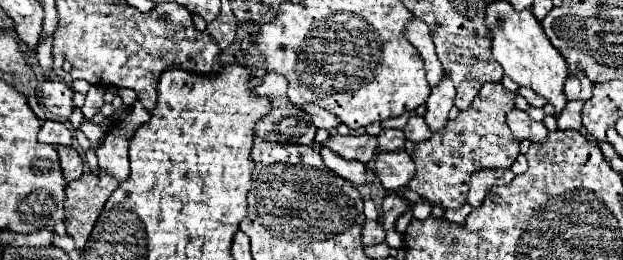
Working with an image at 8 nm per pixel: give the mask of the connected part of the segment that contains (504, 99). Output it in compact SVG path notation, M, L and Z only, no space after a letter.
M487 82L467 110L461 110L455 120L449 120L443 130L429 140L419 142L413 152L417 174L407 184L421 198L443 208L459 208L467 202L469 176L483 168L511 168L519 156L519 140L507 130L505 114L515 108L515 94L501 84Z

